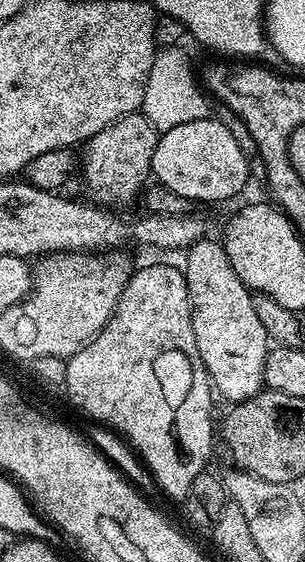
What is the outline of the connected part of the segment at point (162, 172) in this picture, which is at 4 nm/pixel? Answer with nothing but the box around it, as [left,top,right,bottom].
[151,115,248,203]

